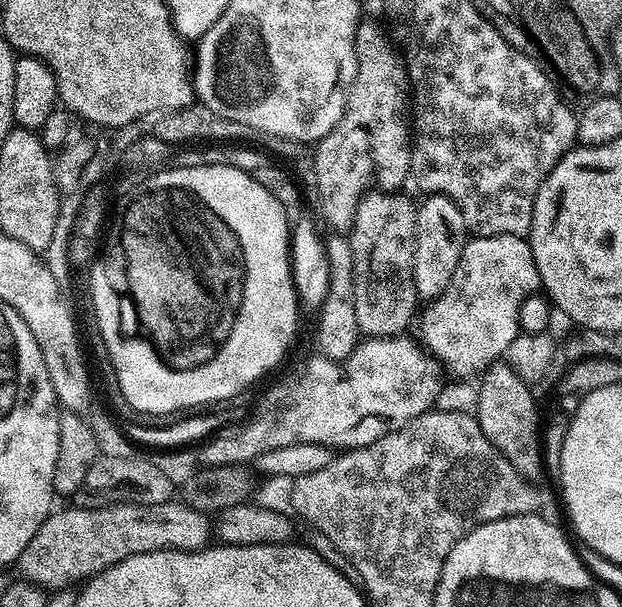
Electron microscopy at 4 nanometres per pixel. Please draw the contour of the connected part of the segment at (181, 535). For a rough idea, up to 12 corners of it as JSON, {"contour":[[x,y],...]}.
{"contour":[[185,502],[51,511],[16,561],[43,590],[129,556],[196,552],[211,517]]}

